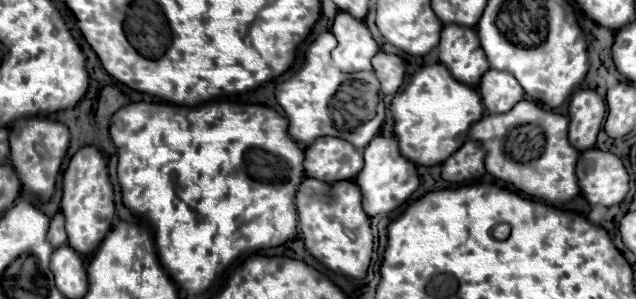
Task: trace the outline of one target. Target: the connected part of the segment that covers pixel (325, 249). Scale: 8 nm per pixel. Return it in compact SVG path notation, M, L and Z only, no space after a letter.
M305 178L297 188L295 204L299 214L299 228L309 254L333 272L363 278L371 262L373 234L369 228L371 218L361 208L361 192L357 184L353 180L327 184L315 178Z

